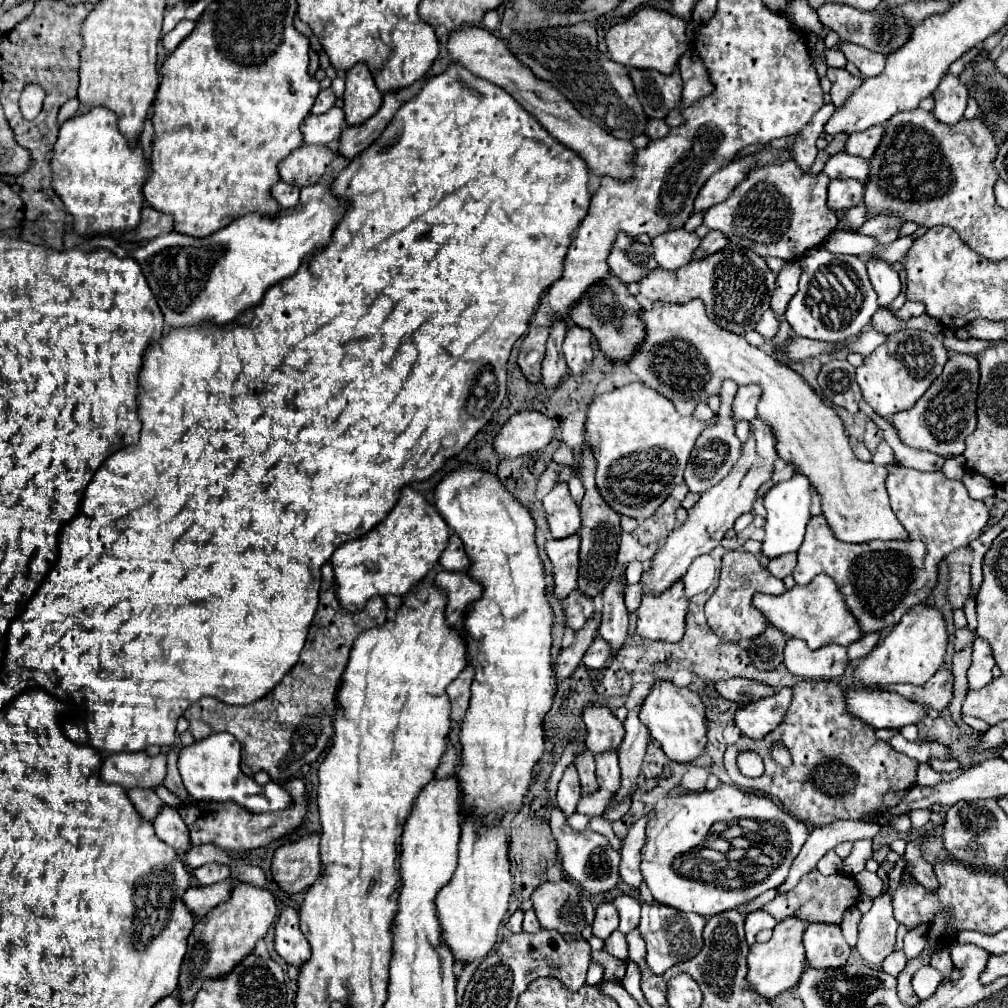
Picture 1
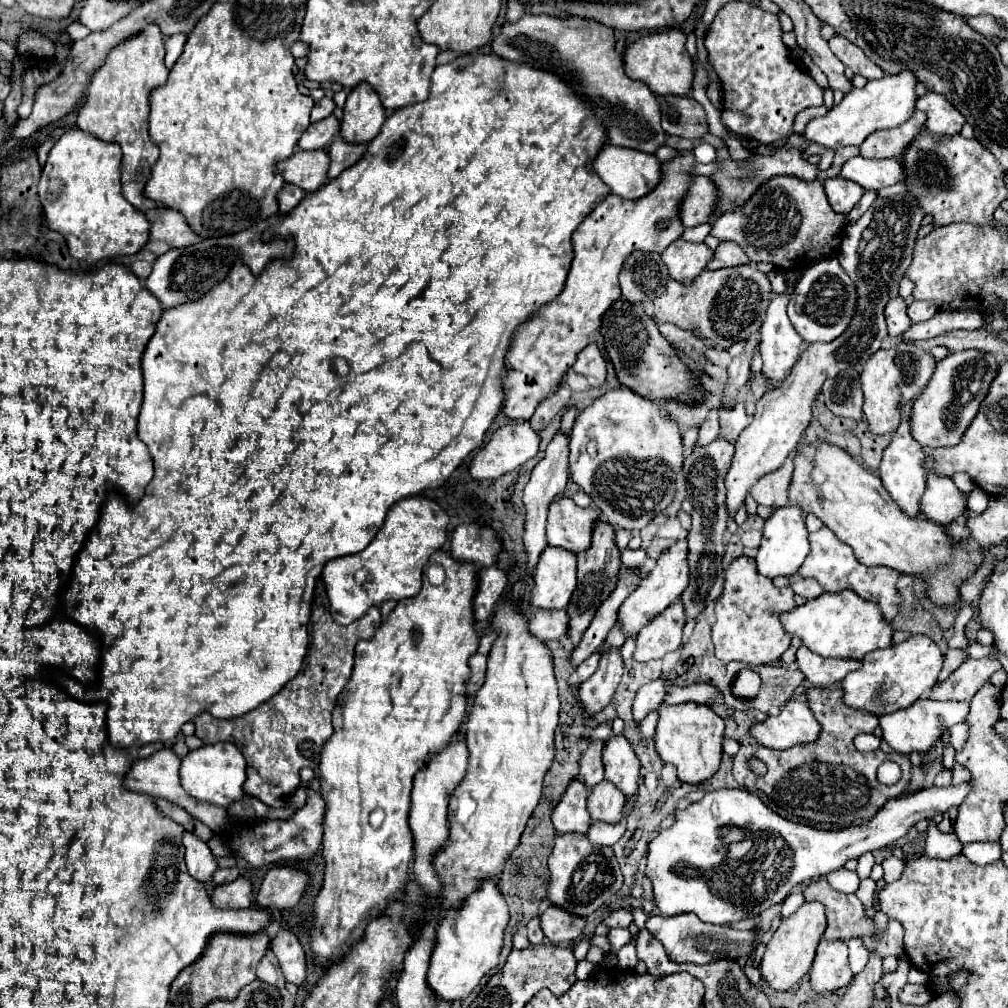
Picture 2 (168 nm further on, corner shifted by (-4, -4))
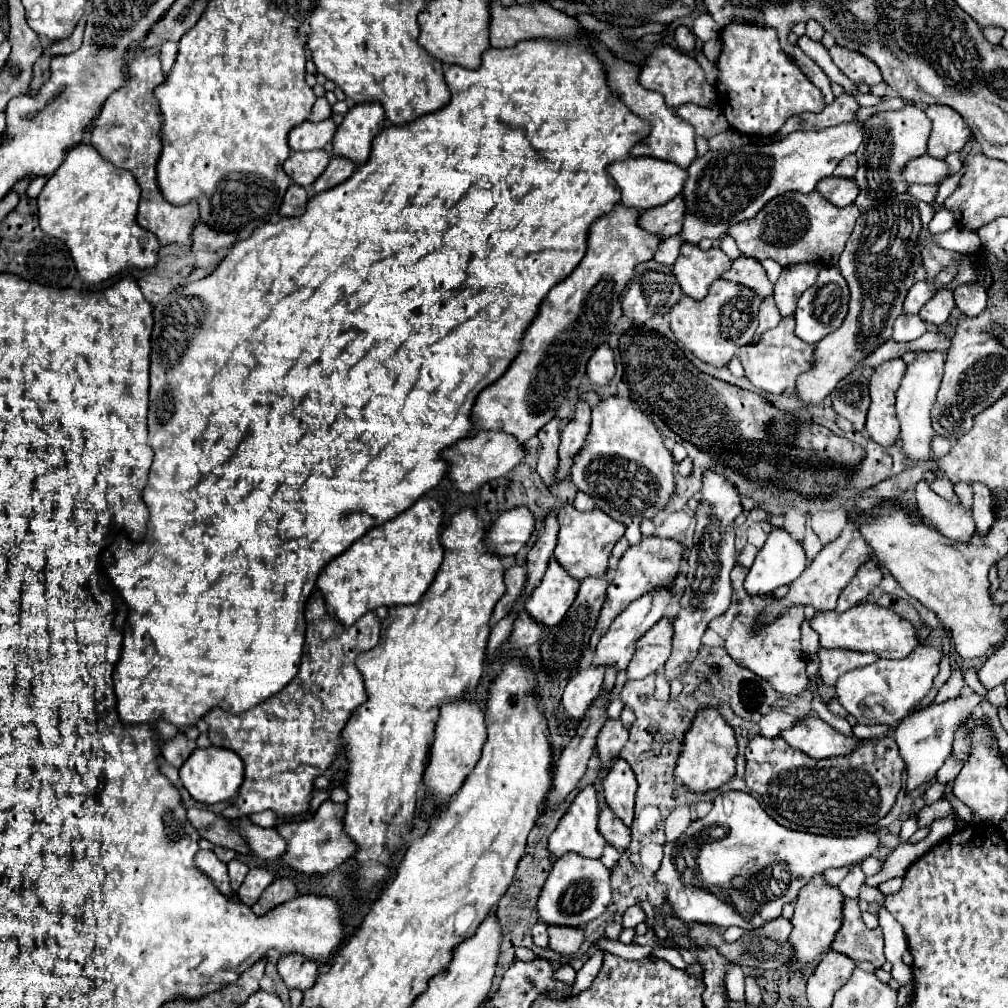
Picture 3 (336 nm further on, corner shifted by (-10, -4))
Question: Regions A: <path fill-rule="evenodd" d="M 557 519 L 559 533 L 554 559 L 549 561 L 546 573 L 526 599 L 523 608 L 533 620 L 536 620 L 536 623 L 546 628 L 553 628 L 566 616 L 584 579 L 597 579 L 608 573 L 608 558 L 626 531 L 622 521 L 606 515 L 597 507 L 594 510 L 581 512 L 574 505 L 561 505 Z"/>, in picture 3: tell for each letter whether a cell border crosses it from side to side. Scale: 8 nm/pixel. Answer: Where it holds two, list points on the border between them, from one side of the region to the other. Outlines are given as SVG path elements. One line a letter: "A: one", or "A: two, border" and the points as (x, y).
A: two, border (554, 558), (572, 578), (575, 578), (580, 583)

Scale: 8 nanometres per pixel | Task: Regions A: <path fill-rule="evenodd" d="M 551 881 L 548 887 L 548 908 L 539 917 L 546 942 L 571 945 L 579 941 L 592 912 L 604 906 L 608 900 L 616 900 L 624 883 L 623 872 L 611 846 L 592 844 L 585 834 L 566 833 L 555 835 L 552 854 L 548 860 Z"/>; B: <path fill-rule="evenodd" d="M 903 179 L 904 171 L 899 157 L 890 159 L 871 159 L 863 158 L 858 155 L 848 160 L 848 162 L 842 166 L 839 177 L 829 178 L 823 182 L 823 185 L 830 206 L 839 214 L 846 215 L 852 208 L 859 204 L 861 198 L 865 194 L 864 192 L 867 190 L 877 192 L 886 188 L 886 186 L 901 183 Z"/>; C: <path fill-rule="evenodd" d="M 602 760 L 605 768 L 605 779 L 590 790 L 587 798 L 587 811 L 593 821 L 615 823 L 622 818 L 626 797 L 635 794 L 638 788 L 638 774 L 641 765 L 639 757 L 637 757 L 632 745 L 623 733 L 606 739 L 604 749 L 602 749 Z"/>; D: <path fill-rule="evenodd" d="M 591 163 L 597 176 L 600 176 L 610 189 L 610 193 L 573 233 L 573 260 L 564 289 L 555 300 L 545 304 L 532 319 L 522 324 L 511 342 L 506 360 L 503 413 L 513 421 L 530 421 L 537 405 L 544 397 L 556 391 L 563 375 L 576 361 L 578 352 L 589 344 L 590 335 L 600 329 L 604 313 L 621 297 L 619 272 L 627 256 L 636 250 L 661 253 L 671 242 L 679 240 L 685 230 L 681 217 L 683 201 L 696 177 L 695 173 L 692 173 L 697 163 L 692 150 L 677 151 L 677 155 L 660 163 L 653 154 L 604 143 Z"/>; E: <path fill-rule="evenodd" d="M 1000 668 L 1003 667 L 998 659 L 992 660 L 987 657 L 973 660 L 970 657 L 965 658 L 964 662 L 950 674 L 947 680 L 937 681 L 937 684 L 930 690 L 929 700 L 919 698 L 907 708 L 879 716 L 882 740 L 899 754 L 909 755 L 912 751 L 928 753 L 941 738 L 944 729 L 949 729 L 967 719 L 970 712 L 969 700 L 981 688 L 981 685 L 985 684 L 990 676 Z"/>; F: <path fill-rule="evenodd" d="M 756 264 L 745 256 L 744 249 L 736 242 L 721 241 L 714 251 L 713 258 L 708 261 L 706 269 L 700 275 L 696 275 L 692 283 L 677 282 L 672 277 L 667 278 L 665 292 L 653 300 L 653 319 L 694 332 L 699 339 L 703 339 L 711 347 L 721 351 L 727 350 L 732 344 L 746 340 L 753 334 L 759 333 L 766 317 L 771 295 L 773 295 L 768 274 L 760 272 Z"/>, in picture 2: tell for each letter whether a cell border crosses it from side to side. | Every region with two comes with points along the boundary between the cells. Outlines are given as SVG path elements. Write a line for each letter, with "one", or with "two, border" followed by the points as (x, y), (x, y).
A: two, border (550, 903), (556, 903), (572, 913), (589, 918)
B: two, border (839, 178), (855, 181), (866, 190)
C: two, border (604, 779), (611, 781), (625, 797)
D: two, border (661, 163), (657, 183), (644, 195), (636, 199), (628, 199), (615, 193), (610, 193)
E: two, border (930, 699), (949, 700), (968, 701)
F: two, border (750, 261), (717, 269), (706, 269)

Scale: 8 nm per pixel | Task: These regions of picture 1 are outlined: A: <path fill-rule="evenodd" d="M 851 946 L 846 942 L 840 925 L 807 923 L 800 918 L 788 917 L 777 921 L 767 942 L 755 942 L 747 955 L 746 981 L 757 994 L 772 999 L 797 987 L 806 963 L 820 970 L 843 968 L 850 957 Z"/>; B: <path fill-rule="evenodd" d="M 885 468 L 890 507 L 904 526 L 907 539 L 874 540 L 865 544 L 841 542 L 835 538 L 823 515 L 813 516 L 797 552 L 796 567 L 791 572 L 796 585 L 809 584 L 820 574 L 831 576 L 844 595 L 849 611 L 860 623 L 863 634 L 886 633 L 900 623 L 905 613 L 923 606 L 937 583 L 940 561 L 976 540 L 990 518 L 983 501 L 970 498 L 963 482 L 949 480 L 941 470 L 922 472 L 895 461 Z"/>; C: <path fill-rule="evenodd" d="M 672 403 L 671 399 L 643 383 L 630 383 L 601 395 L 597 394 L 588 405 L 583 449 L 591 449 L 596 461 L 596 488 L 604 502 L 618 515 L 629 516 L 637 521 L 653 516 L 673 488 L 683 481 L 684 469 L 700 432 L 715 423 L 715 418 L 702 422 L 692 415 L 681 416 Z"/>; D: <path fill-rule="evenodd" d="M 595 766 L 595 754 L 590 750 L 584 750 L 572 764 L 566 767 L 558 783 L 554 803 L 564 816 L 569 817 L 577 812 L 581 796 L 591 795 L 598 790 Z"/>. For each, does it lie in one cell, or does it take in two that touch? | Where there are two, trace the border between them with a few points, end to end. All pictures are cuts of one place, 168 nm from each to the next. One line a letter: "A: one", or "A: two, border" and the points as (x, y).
A: two, border (808, 923), (802, 935), (804, 955), (807, 962)
B: one
C: one
D: two, border (573, 762), (580, 783), (580, 791), (583, 794)

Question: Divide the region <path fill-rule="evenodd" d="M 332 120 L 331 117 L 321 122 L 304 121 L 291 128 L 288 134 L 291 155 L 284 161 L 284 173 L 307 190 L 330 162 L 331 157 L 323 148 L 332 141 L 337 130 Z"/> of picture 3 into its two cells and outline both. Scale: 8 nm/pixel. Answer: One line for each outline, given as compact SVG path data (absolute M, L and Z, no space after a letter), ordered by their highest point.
M332 117L321 122L304 121L291 128L288 134L290 150L310 151L323 149L334 137L337 125Z
M324 149L291 151L291 155L284 161L284 173L296 185L310 190L314 181L328 167L330 159L331 157L324 152Z

